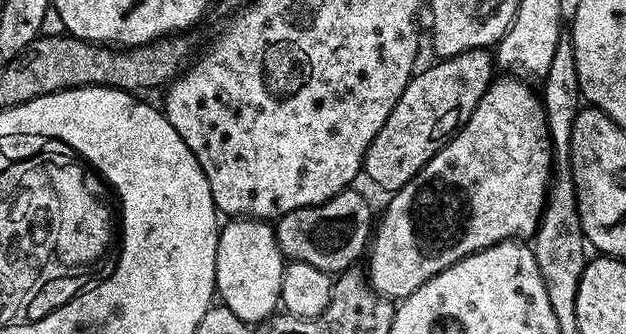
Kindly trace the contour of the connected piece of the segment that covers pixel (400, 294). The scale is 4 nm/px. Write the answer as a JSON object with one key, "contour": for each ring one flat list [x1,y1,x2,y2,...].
{"contour":[[502,75,491,81,480,103,476,103,476,111,446,146,404,187,393,190,394,198,387,203,382,218,377,218,364,264,370,286,379,295,395,303,403,301,416,287,424,287,432,275,476,251,501,241,533,238,546,206,554,161,545,107,530,85,517,75]]}

